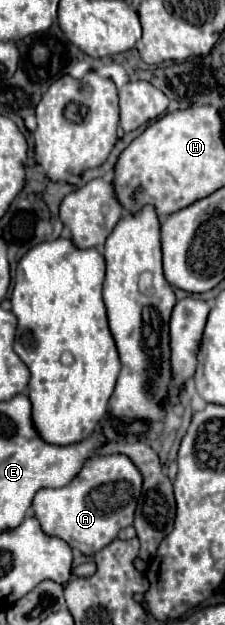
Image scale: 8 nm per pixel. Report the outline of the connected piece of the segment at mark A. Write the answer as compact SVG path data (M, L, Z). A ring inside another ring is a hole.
M93 456L67 486L41 488L33 498L33 516L47 536L65 540L73 550L85 556L95 556L117 538L121 528L133 524L141 482L139 470L127 456Z

